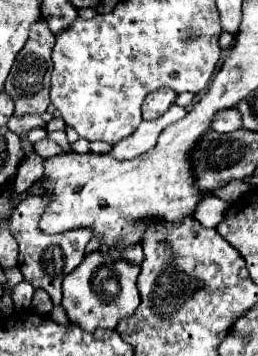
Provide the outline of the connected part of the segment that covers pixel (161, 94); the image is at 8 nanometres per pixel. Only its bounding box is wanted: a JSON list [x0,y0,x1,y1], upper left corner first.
[143,87,177,121]

